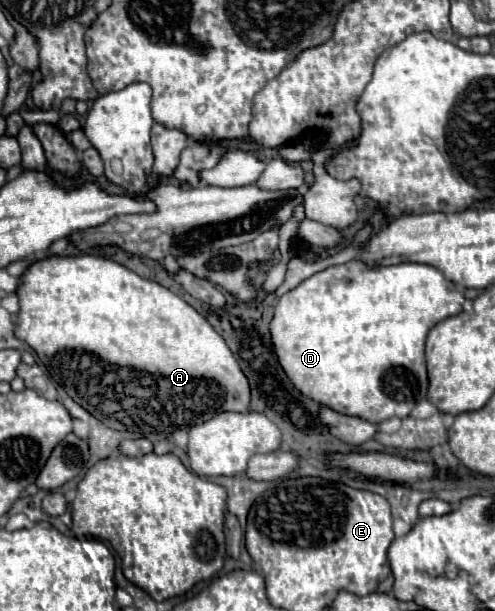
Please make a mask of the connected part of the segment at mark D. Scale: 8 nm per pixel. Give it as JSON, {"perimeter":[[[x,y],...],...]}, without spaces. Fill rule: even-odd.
{"perimeter":[[[351,260],[311,276],[281,296],[269,330],[279,364],[301,394],[339,414],[381,424],[393,416],[407,418],[415,404],[425,400],[429,386],[423,352],[427,332],[439,320],[459,314],[463,302],[457,286],[429,264],[367,266],[361,260]]]}

